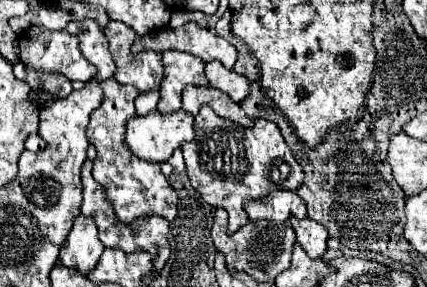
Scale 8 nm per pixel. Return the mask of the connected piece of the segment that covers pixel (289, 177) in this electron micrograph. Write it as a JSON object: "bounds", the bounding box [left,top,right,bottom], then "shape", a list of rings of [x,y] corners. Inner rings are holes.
{"bounds":[182,105,304,233],"shape":[[[204,105],[194,119],[194,129],[196,137],[182,145],[186,173],[190,185],[208,205],[228,211],[228,233],[236,233],[248,223],[248,215],[244,211],[246,199],[264,197],[274,189],[296,191],[304,181],[302,167],[272,121],[256,119],[254,125],[246,129],[218,117],[208,105]]]}

